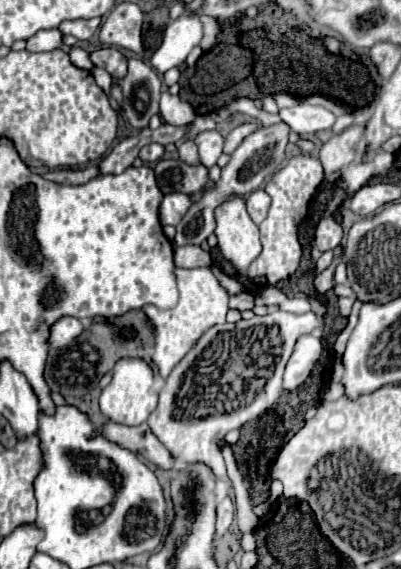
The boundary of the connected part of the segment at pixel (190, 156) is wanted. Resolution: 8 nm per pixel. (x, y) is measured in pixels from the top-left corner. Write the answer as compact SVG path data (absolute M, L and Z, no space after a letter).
M186 140L180 148L178 148L178 152L180 152L180 160L182 162L186 162L186 164L192 164L192 166L198 166L198 148L196 148L196 144L194 144L194 140Z

